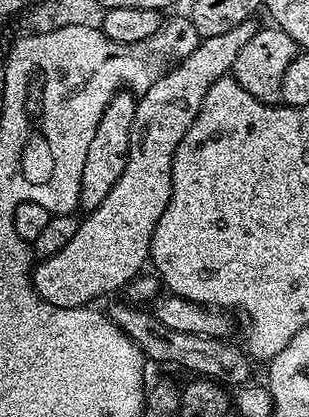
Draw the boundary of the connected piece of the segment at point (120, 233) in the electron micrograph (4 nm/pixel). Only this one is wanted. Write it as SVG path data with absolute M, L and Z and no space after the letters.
M250 18L238 27L224 31L222 35L203 38L195 51L164 71L162 77L153 81L148 88L141 90L137 98L136 115L132 119L128 163L124 163L124 171L120 179L116 179L116 187L108 191L104 203L89 210L85 214L86 218L83 216L79 220L76 235L68 239L65 247L60 247L56 255L41 258L33 266L32 284L40 299L52 303L52 307L80 309L94 303L97 297L102 297L105 293L114 293L117 289L118 292L125 290L126 286L139 276L140 271L145 270L142 268L147 268L152 231L156 231L156 223L160 223L160 217L171 198L171 165L174 162L175 149L187 134L188 127L195 121L208 87L216 79L229 74L235 63L235 55L239 54L245 43L256 34L258 25L255 23L256 21Z

